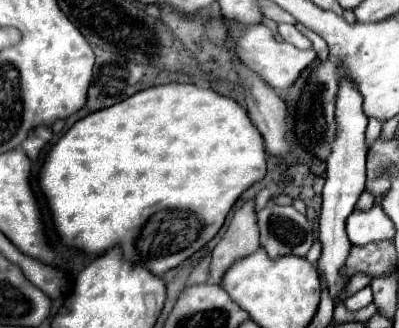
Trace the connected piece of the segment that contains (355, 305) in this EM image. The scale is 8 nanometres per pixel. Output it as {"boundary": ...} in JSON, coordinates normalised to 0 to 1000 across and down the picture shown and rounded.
{"boundary":[[[912,875],[912,881],[902,881],[897,893],[877,899],[877,912],[867,912],[862,930],[867,930],[877,948],[897,948],[897,942],[927,930],[932,918],[937,918],[937,905],[932,905],[932,881],[927,881],[927,875]]]}

